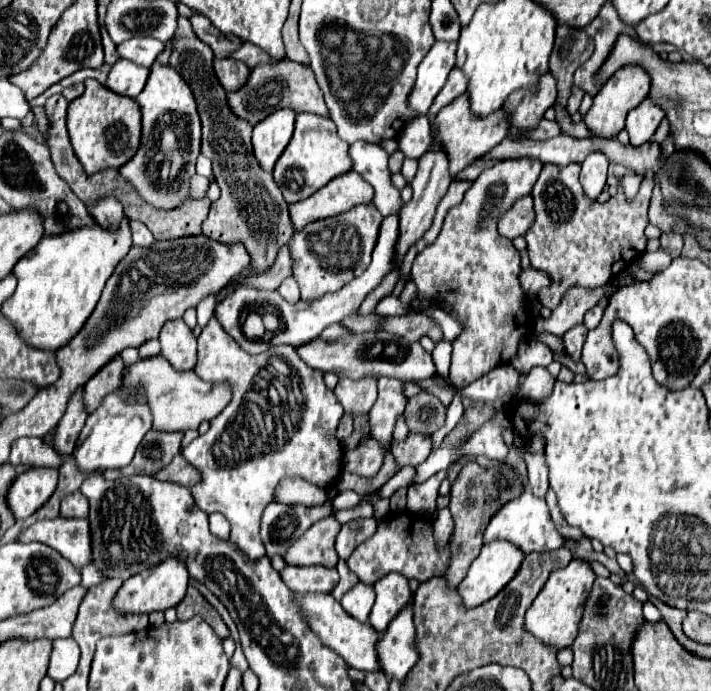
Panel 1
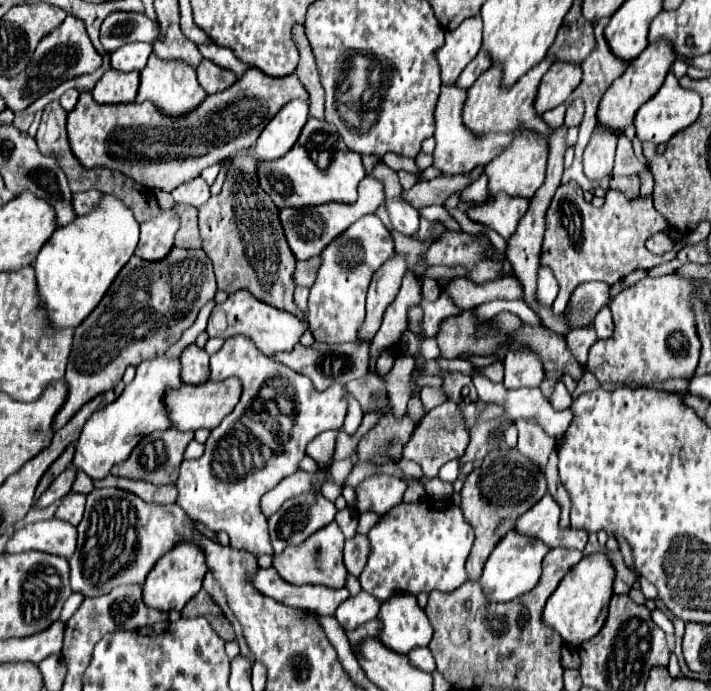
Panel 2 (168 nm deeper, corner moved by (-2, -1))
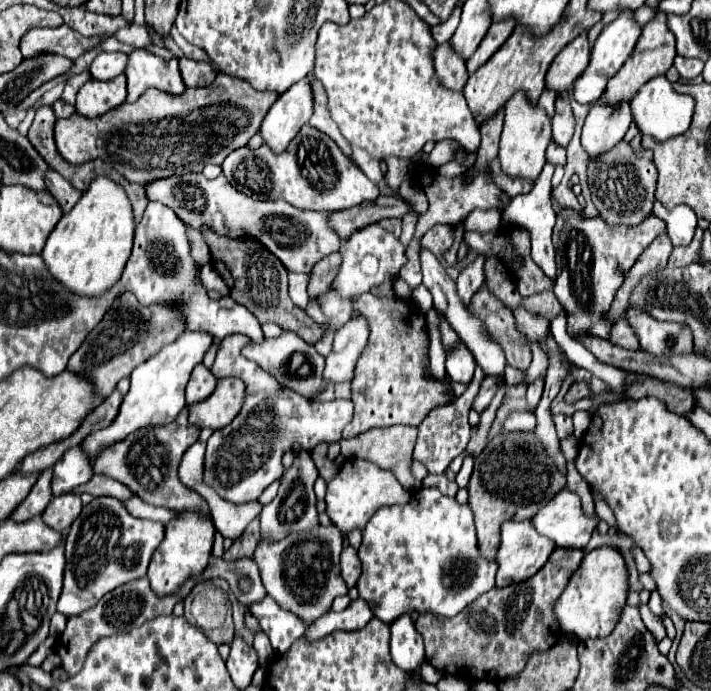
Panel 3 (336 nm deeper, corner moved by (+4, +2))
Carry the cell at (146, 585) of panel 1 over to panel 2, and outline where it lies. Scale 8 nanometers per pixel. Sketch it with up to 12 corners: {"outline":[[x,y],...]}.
{"outline":[[180,543],[148,573],[142,599],[182,611],[206,575],[198,545]]}

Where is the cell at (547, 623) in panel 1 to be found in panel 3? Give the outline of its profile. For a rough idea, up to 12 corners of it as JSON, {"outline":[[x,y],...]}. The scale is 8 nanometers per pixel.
{"outline":[[600,546],[558,598],[562,632],[608,636],[626,606],[628,566]]}

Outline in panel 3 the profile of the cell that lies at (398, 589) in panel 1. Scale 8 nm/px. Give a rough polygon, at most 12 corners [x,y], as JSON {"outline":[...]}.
{"outline":[[406,614],[392,622],[392,660],[412,674],[426,660],[422,636]]}

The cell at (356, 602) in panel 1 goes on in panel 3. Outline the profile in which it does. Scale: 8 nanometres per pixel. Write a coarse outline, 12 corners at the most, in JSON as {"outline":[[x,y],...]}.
{"outline":[[362,598],[344,612],[328,612],[304,634],[308,642],[336,630],[362,630],[372,610]]}

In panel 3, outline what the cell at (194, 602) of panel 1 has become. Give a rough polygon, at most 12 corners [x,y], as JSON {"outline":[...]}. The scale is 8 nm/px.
{"outline":[[232,612],[222,628],[206,630],[214,644],[230,644],[234,638]]}

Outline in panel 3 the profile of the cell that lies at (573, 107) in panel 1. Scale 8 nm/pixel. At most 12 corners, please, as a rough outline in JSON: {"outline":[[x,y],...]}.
{"outline":[[568,92],[558,94],[552,118],[552,140],[568,146],[574,114]]}

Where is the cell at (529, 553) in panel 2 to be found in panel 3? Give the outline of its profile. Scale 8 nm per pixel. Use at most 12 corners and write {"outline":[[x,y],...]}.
{"outline":[[530,520],[502,524],[496,586],[528,580],[556,542]]}

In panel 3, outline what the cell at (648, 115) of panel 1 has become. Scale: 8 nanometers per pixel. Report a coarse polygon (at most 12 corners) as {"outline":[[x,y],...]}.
{"outline":[[666,76],[632,98],[642,134],[662,142],[688,130],[694,100]]}

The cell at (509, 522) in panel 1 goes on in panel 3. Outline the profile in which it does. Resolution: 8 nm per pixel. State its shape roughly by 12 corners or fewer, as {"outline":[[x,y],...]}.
{"outline":[[558,492],[534,518],[560,548],[586,548],[598,526],[580,496]]}

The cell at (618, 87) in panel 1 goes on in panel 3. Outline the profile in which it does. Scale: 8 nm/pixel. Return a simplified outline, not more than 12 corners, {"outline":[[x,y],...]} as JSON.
{"outline":[[658,12],[600,102],[632,100],[674,64],[676,42]]}

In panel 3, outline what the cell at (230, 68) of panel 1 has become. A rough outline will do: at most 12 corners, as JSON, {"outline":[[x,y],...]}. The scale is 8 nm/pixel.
{"outline":[[180,58],[186,88],[206,86],[216,72],[206,62]]}

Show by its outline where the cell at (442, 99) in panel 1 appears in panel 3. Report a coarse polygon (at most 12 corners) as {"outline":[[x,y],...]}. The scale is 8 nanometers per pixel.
{"outline":[[516,20],[492,22],[466,62],[474,74],[510,38]]}

